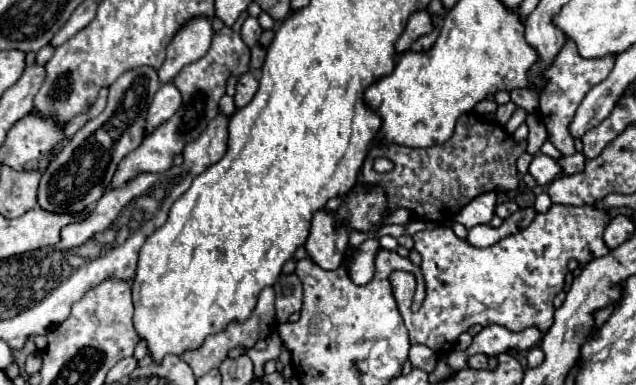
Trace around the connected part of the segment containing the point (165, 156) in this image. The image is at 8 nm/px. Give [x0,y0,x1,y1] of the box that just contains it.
[108,28,250,190]

